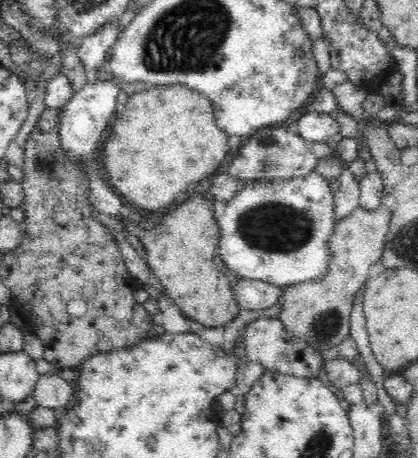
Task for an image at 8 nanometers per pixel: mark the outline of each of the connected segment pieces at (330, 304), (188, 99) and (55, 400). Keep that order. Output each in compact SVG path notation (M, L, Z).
M358 206L350 216L341 219L336 224L336 230L329 240L330 262L328 272L318 280L306 281L283 288L279 302L281 311L278 315L287 331L304 342L322 348L319 351L327 353L329 348L338 347L346 336L350 336L350 312L352 312L352 302L360 288L368 280L368 272L373 264L380 261L384 250L387 234L389 231L389 220L391 212L378 207L376 210L368 210Z
M184 85L150 86L143 92L132 94L128 102L119 107L112 134L104 144L104 167L110 176L110 186L136 210L164 211L172 207L172 200L184 192L192 182L224 169L234 151L228 146L228 134L215 122L212 102L206 95L194 92Z
M58 372L41 374L38 377L31 401L36 406L58 410L73 397L73 385L62 379Z

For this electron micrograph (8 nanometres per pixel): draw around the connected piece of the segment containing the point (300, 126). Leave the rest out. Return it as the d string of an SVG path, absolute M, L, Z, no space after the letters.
M311 109L303 110L294 131L309 143L329 142L334 134L339 134L339 124L328 113L318 113Z

